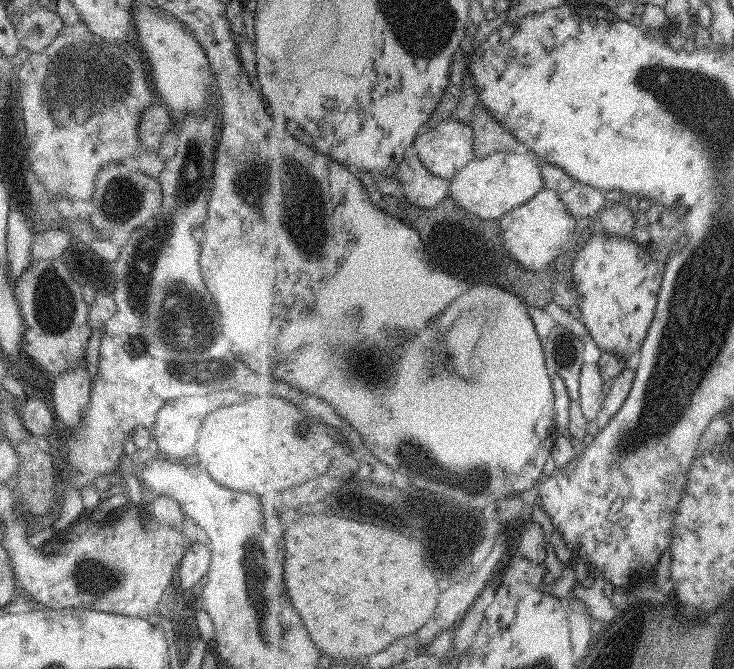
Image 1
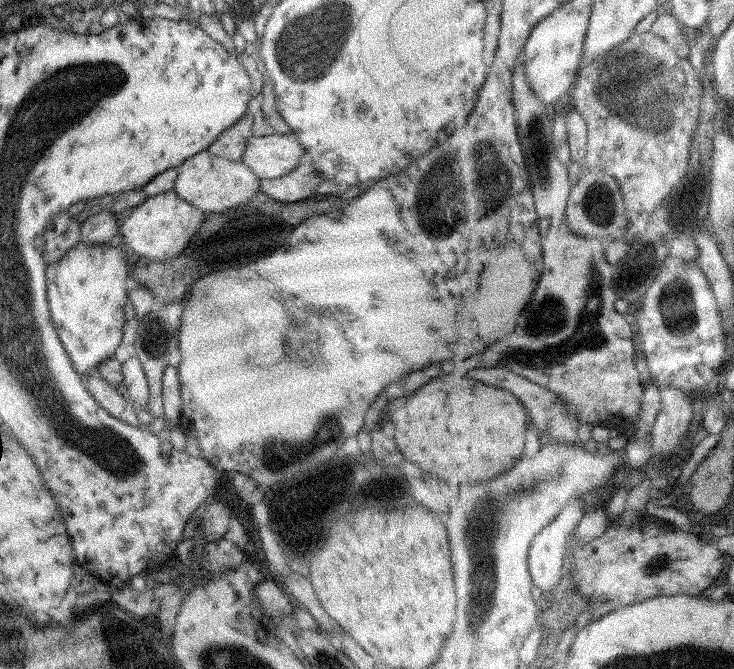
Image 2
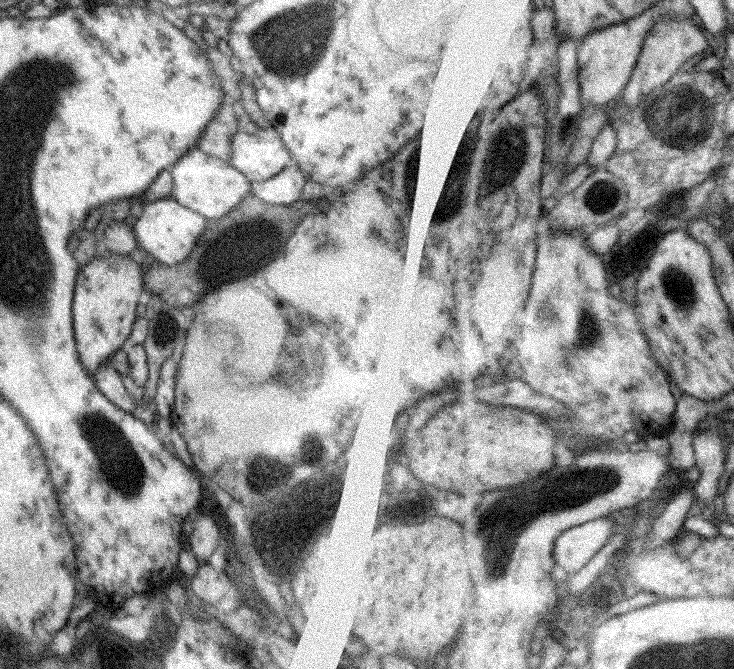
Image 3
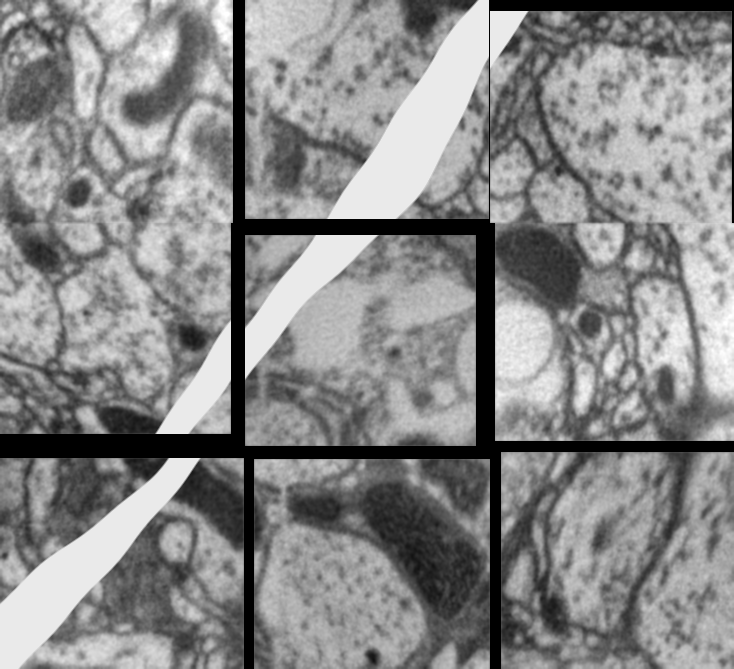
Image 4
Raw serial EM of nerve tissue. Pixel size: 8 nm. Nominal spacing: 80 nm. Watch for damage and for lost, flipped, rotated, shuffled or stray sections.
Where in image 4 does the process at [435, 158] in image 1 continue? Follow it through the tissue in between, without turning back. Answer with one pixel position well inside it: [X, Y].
[508, 174]

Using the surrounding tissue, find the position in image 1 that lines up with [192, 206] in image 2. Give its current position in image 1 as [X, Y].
[520, 210]

